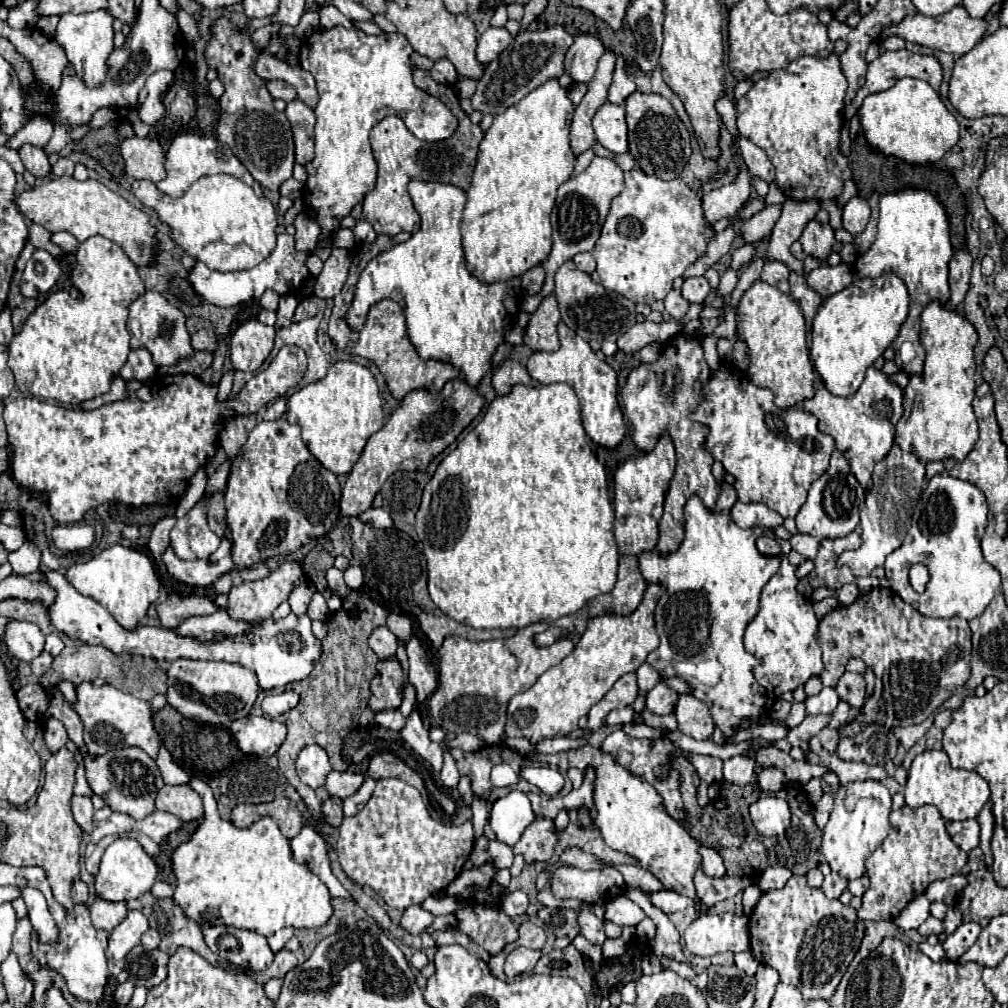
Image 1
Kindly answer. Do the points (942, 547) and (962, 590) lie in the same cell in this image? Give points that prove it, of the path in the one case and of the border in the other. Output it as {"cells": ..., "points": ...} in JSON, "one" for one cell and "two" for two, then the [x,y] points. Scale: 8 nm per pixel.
{"cells":"one","points":[[951,569]]}

